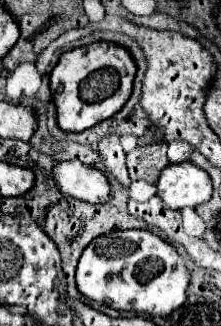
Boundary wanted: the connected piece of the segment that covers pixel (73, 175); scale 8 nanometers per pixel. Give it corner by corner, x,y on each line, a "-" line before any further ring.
80,160
60,162
54,166
52,176
60,186
60,192
84,200
84,202
106,202
110,198
110,184
104,172
94,166
86,166

